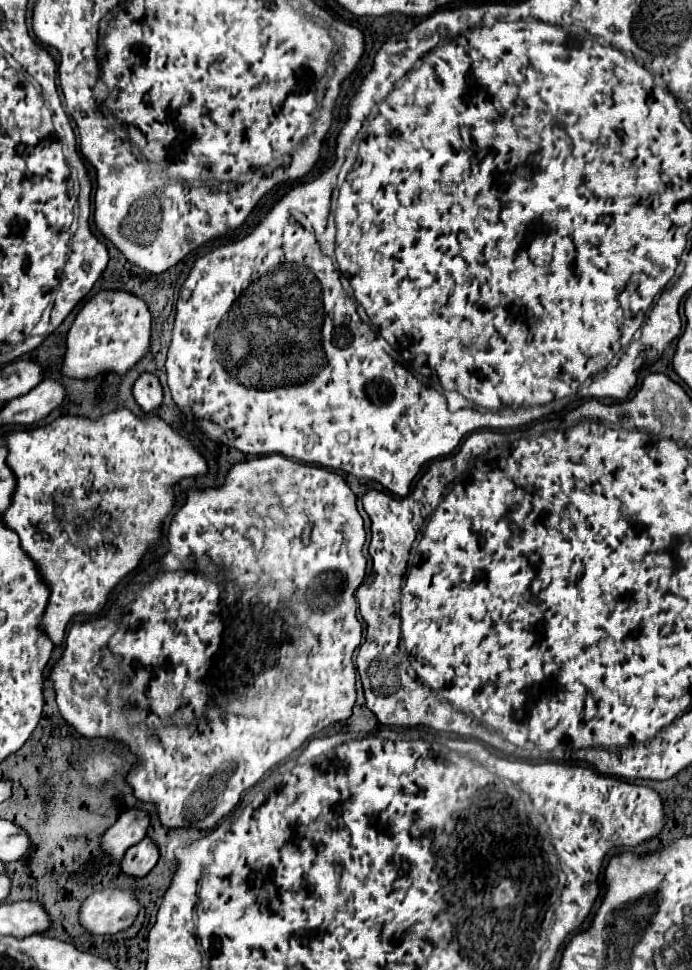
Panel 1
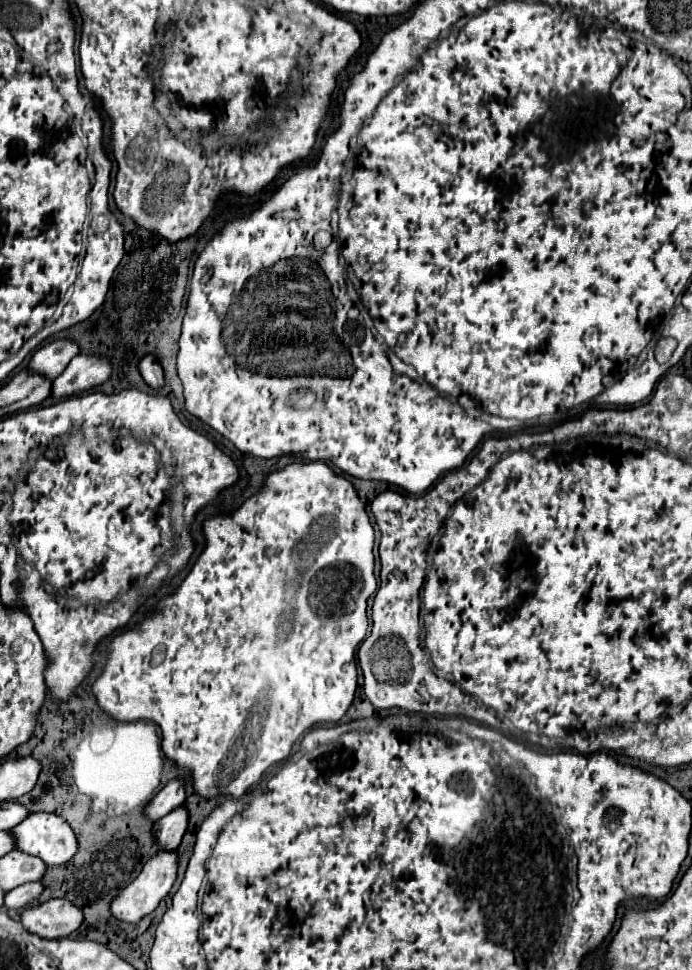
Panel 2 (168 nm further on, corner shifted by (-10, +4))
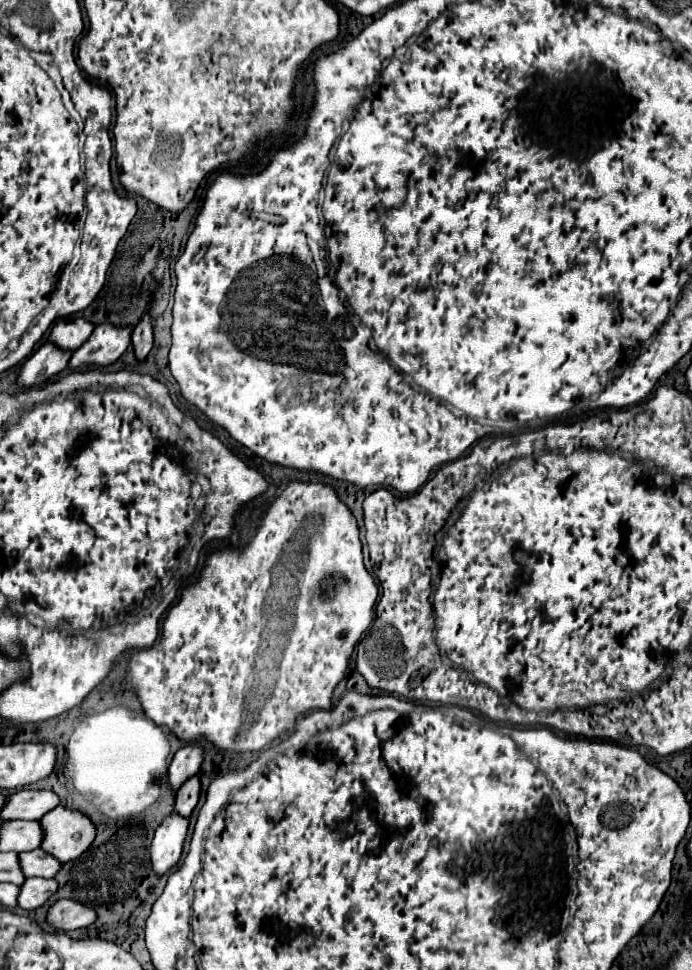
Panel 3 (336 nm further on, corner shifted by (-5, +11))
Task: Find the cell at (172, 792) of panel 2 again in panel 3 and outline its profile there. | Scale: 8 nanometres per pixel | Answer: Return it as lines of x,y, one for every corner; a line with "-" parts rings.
183,746
171,760
167,774
169,786
177,792
185,780
189,780
199,772
201,760
203,760
203,750
199,746

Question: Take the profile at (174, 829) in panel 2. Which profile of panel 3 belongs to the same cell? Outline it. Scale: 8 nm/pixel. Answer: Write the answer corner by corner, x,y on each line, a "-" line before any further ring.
193,776
177,790
173,812
179,814
179,816
189,818
189,814
195,808
197,800
199,800
199,776

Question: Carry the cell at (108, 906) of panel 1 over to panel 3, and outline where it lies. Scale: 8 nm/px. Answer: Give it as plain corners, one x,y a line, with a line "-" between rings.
171,814
155,830
151,842
151,866
157,876
163,876
179,862
183,852
183,842
187,836
187,826
189,820

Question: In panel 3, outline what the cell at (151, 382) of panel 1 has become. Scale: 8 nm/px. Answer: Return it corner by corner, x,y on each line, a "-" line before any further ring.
143,316
143,320
135,326
133,334
131,334
131,344
133,344
133,352
137,356
137,360
145,360
149,350
153,348
153,328
151,328
151,318

